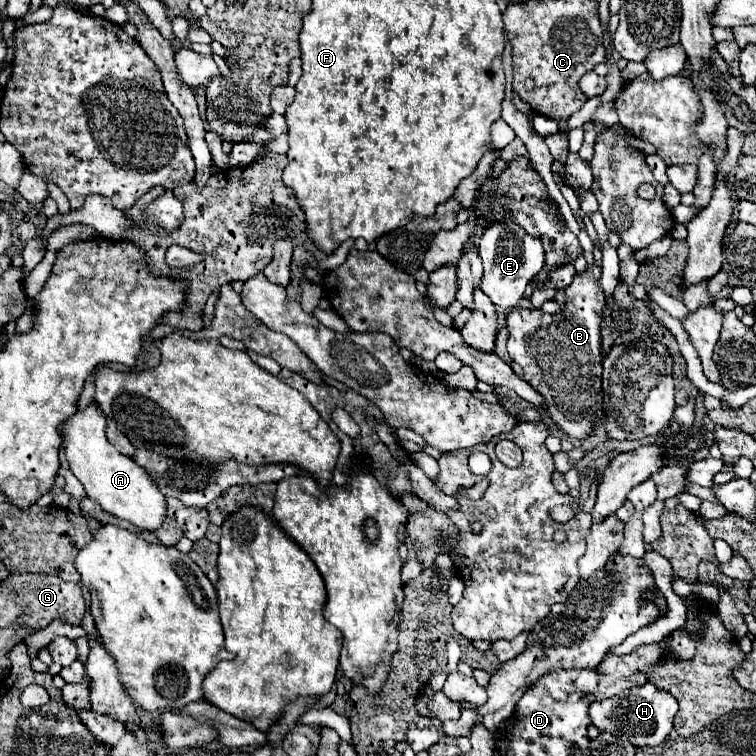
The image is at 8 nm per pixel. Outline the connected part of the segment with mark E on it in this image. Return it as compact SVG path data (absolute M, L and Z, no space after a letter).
M492 224L482 234L482 240L478 242L478 252L484 262L484 276L480 282L480 290L492 300L492 304L496 304L502 310L518 306L518 300L522 298L530 278L544 264L540 240L532 240L532 236L526 236L522 228L514 228L514 224Z

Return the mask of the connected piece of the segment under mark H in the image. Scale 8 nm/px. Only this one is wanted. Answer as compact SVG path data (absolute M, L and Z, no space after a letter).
M650 682L642 684L640 688L630 688L626 692L620 692L614 698L594 702L590 706L590 718L598 730L614 734L614 736L622 734L636 748L662 744L666 740L666 736L672 732L672 720L674 720L676 712L678 712L676 698L670 692L664 692Z

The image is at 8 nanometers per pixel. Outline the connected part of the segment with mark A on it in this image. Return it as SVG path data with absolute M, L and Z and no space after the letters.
M92 404L86 410L78 410L70 420L62 424L62 436L66 444L66 458L70 462L70 470L84 486L86 494L102 506L112 516L122 520L130 520L140 530L156 532L168 514L166 496L158 490L158 484L148 476L148 472L138 466L132 458L120 454L108 440L104 432L106 420L102 420L102 412Z

